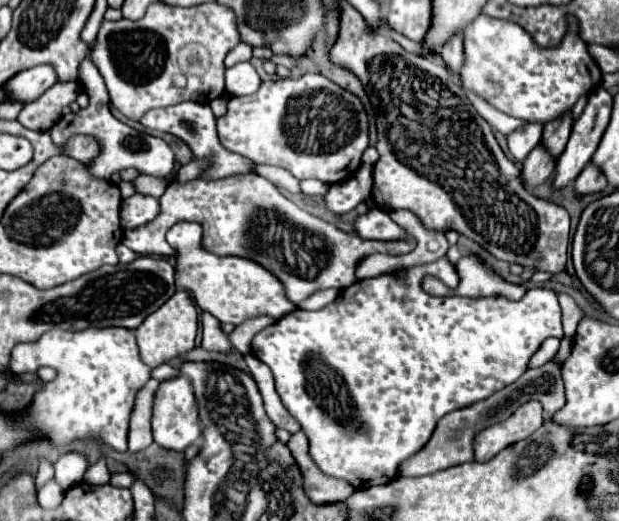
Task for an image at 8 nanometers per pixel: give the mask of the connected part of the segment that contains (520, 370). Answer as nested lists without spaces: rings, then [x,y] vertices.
[[[442,258],[436,264],[410,268],[402,274],[358,280],[326,308],[316,312],[296,308],[296,312],[276,320],[252,338],[252,354],[272,370],[282,404],[308,436],[310,458],[326,476],[346,480],[358,490],[392,482],[398,476],[398,466],[424,448],[444,414],[506,388],[524,374],[530,356],[548,336],[564,336],[562,316],[550,320],[548,316],[528,316],[560,314],[552,290],[530,288],[518,302],[502,296],[478,300],[430,296],[420,286],[424,276],[438,276],[448,288],[458,286],[456,268]]]

